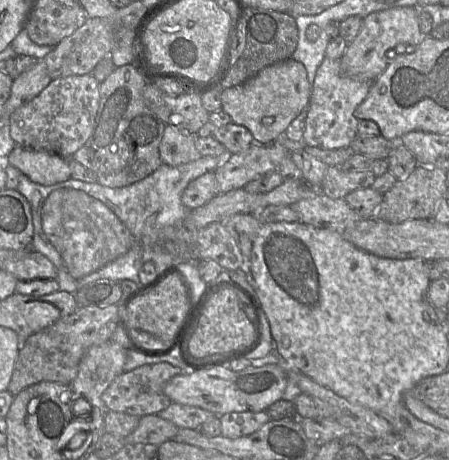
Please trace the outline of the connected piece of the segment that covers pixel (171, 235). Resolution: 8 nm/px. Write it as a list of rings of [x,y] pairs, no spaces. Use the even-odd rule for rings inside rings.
[[[201,156],[195,161],[178,166],[162,163],[144,179],[120,188],[75,179],[53,185],[41,185],[20,174],[16,190],[29,202],[33,219],[34,233],[31,249],[42,253],[54,264],[57,269],[56,280],[59,291],[74,294],[79,288],[98,279],[112,281],[127,279],[138,284],[143,254],[167,250],[170,247],[178,255],[189,254],[193,250],[193,243],[189,239],[179,239],[180,229],[177,226],[183,224],[192,210],[182,203],[182,194],[191,181],[207,172],[214,172],[225,158]],[[158,242],[165,249],[158,249]]]

